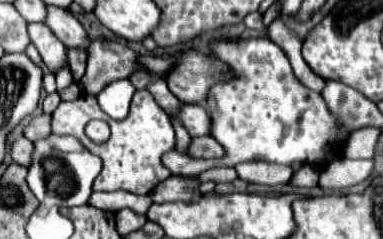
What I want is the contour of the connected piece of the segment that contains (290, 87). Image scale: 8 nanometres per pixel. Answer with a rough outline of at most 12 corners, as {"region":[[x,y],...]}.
{"region":[[267,37],[217,41],[237,83],[209,91],[225,157],[173,175],[243,161],[325,169],[343,129]]}

